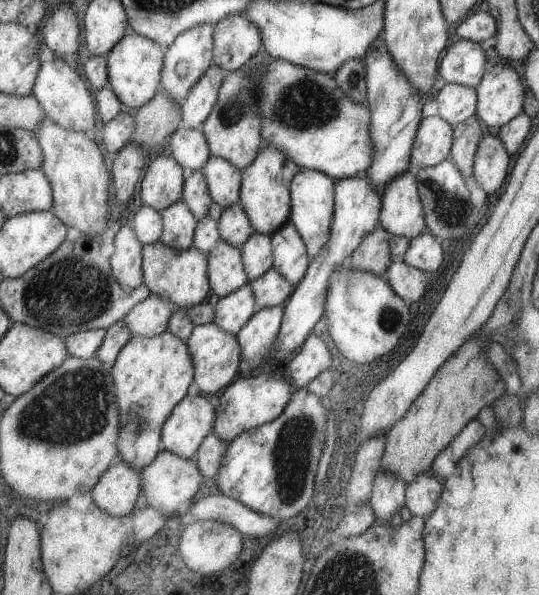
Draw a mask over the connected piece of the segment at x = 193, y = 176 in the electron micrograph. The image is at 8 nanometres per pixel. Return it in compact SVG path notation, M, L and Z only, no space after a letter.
M202 170L186 173L181 199L185 202L185 205L187 205L196 220L200 220L208 214L209 206L213 201L210 198Z

